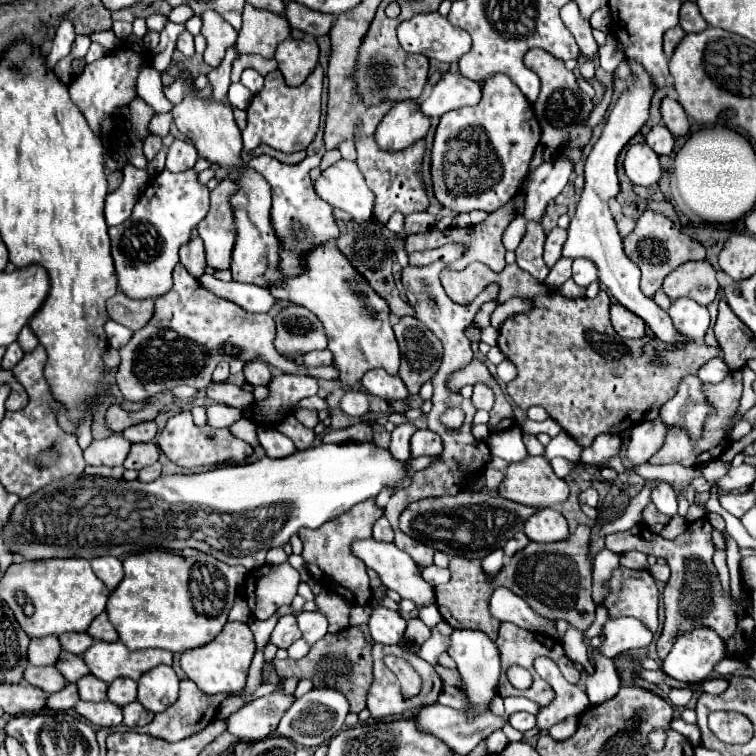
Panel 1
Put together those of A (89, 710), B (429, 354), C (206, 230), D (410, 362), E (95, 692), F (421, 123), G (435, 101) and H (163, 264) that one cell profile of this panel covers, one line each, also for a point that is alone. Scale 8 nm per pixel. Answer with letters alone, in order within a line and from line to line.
A
B D
C
E
F
G
H

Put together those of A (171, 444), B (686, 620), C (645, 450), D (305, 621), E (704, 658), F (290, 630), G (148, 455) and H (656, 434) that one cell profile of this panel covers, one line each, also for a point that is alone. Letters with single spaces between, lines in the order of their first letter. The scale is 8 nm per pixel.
A
B
C H
D
E
F
G

